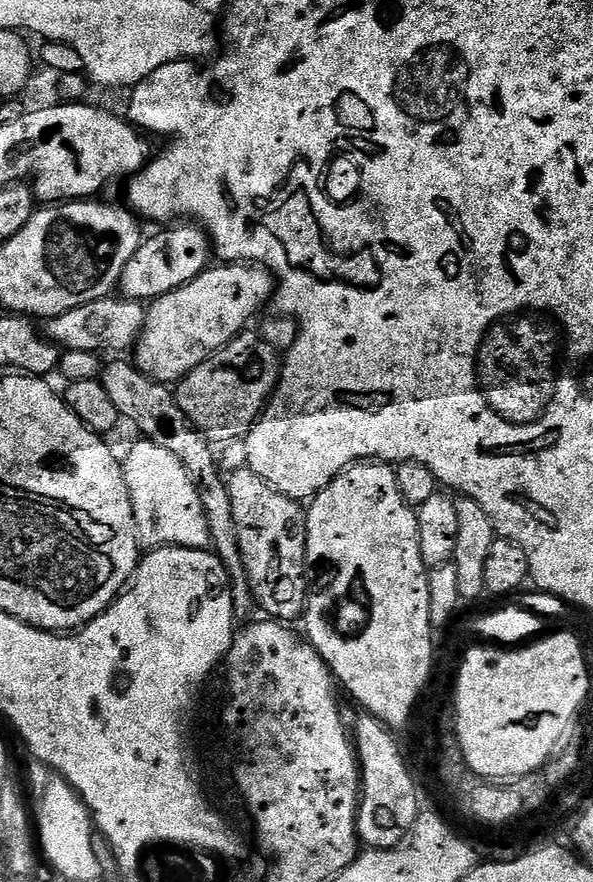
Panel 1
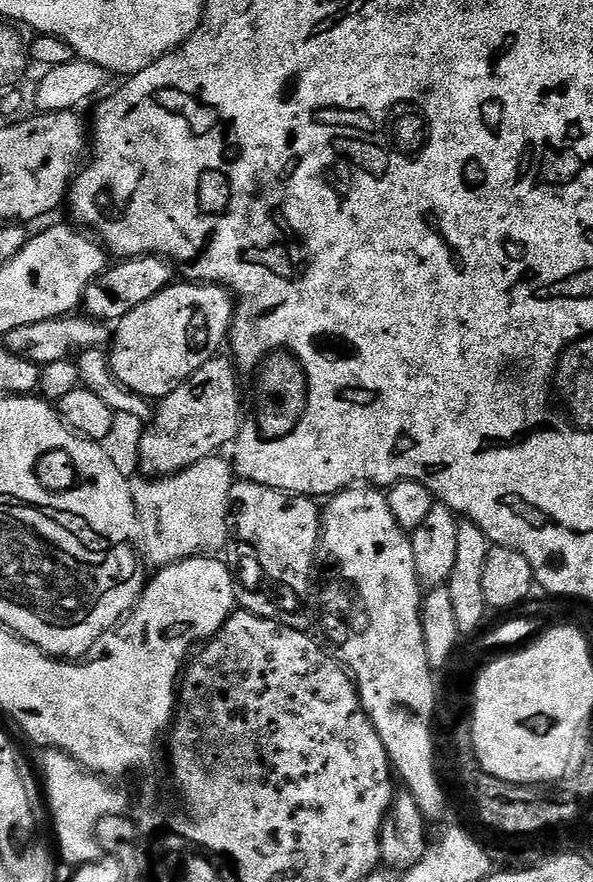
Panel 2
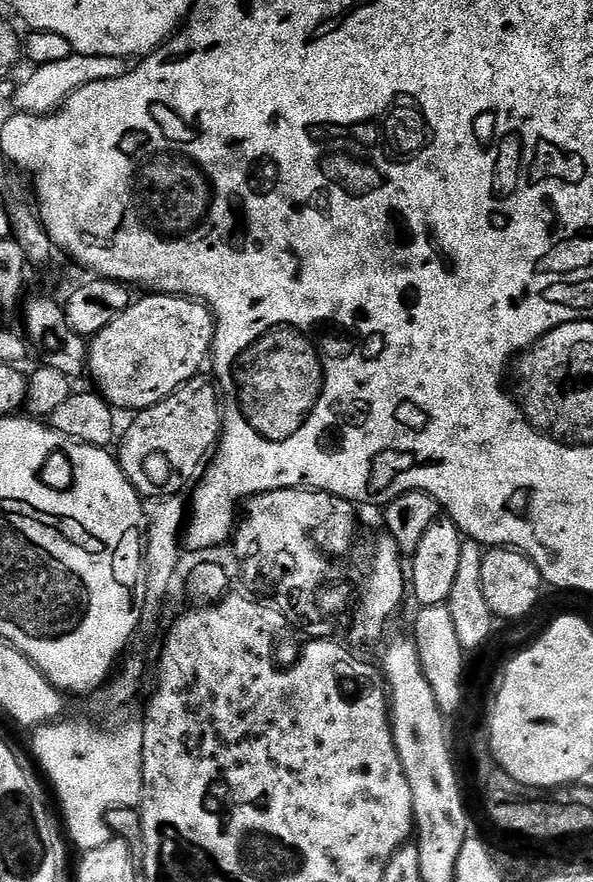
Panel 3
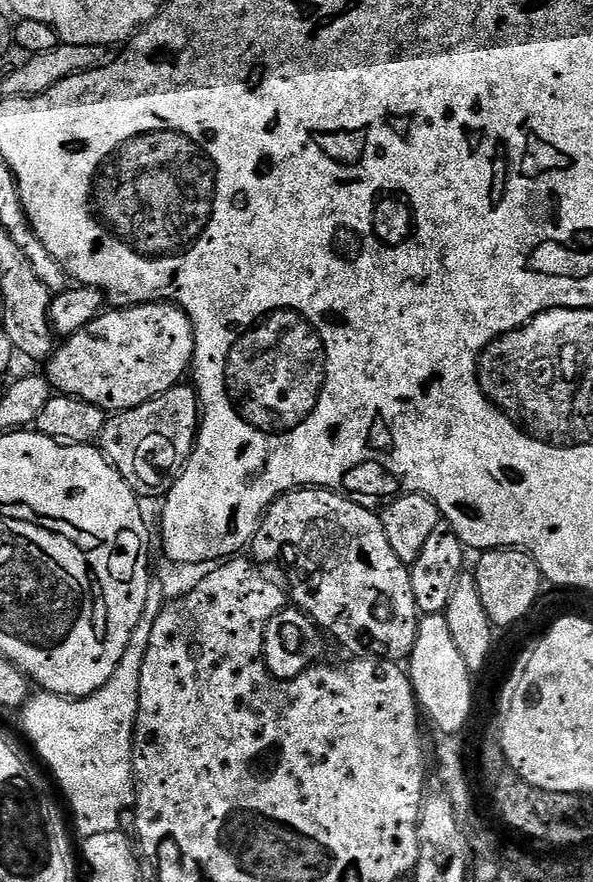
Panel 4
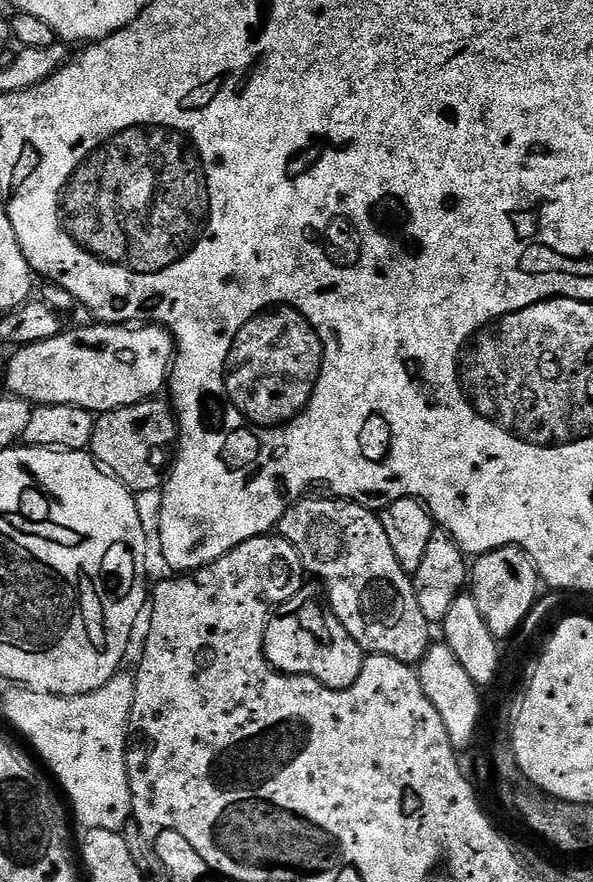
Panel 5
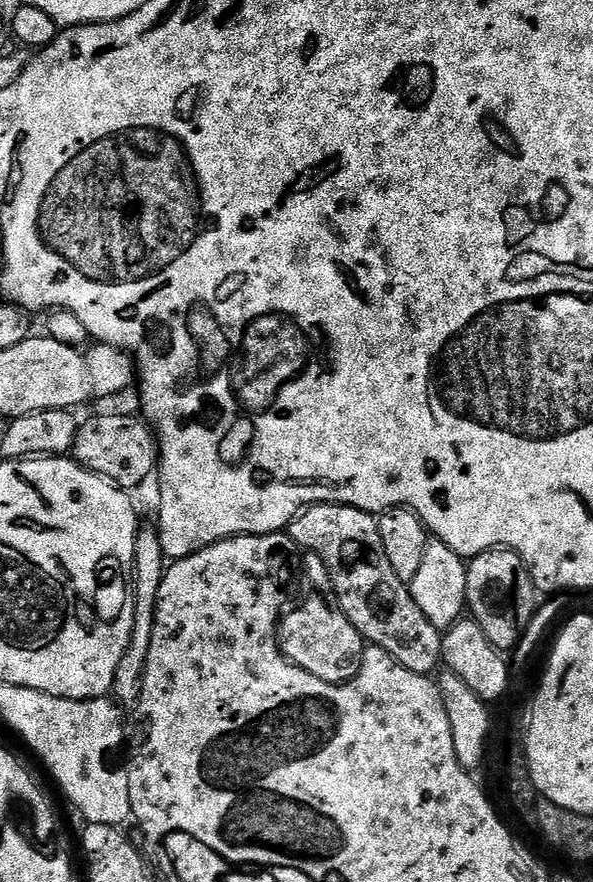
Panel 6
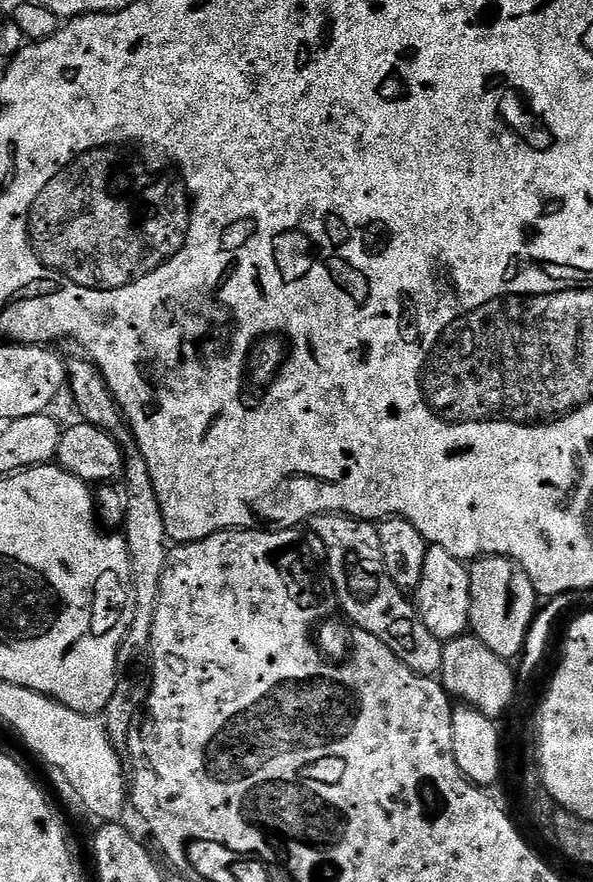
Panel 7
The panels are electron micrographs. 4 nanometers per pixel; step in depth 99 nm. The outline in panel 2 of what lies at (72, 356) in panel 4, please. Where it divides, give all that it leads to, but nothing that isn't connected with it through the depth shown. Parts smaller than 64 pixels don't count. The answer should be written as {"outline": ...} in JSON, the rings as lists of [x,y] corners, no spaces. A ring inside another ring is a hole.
{"outline":[[[169,284],[154,294],[150,302],[134,306],[134,310],[130,310],[130,314],[115,325],[110,340],[110,363],[114,378],[118,378],[121,386],[149,402],[163,400],[178,385],[187,382],[194,370],[213,359],[223,344],[225,347],[232,330],[233,311],[232,293],[219,284]]]}

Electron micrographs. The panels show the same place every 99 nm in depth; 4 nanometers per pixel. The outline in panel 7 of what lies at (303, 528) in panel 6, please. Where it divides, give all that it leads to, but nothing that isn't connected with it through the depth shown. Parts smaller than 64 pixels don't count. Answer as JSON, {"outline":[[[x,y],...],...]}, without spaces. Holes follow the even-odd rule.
{"outline":[[[325,514],[313,516],[310,532],[325,543],[328,576],[336,587],[336,596],[344,612],[356,623],[355,627],[366,634],[374,634],[420,676],[435,677],[442,666],[444,644],[422,622],[416,613],[415,603],[390,582],[386,566],[382,562],[382,550],[378,542],[378,527],[367,520],[355,520],[353,516]]]}

